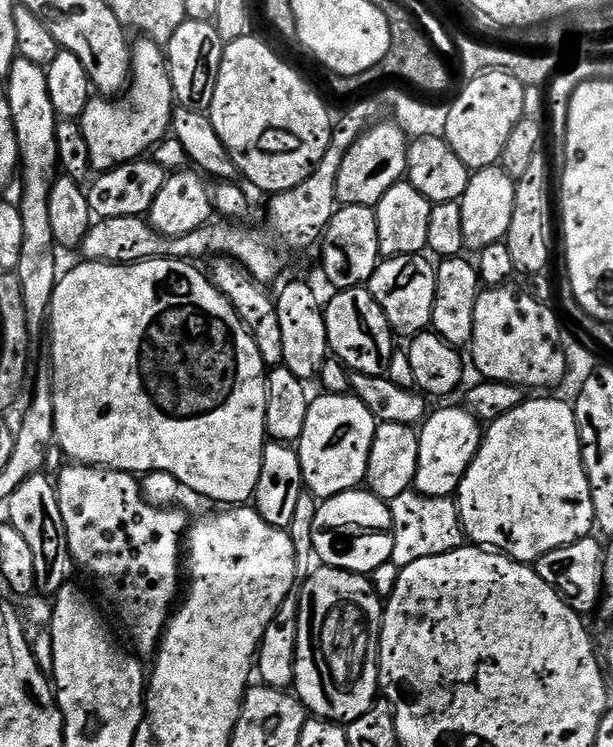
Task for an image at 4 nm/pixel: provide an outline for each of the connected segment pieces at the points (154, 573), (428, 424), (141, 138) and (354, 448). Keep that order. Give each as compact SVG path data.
M68 462L65 465L65 468L60 472L60 477L55 477L54 483L56 486L56 497L58 498L58 510L62 510L62 522L66 526L66 542L72 555L73 565L79 571L81 568L96 583L96 588L104 595L105 602L116 611L117 618L124 623L124 628L128 631L128 636L132 639L133 646L137 648L135 651L141 657L151 657L160 646L160 638L164 635L164 629L168 627L168 621L174 611L174 605L182 592L182 541L185 539L190 527L190 519L188 520L187 514L180 508L159 508L158 505L151 504L144 497L144 492L140 489L139 482L136 481L139 479L133 473L119 472L113 468L99 468L93 464Z
M440 408L431 413L419 425L418 470L416 471L415 491L434 498L455 497L460 491L460 480L466 474L470 462L480 449L482 439L481 421L475 420L467 408Z
M140 38L137 41L131 45L132 79L126 95L123 98L93 98L78 118L82 138L86 138L86 146L90 149L90 162L97 173L109 172L131 160L147 157L169 135L172 114L178 107L165 49L152 40Z
M320 394L308 405L306 426L298 441L302 462L304 487L323 502L343 492L359 489L365 483L370 462L370 446L374 446L374 434L378 421L358 397L351 394L330 396Z

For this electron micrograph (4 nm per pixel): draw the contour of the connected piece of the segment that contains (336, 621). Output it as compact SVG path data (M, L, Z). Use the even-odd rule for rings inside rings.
M317 567L303 584L298 592L300 613L294 692L315 719L347 726L370 710L380 692L382 597L372 588L368 576L343 572L341 568Z

